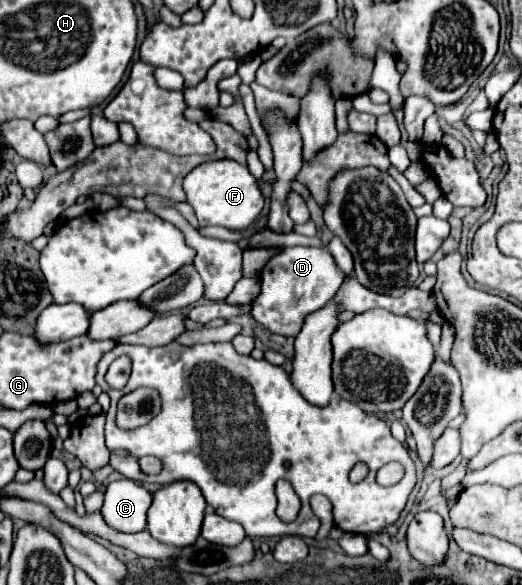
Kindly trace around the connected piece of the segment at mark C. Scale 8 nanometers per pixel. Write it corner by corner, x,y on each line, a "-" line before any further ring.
130,479
108,485
102,515
110,527
122,533
138,533
146,529
146,511
152,505
152,493

